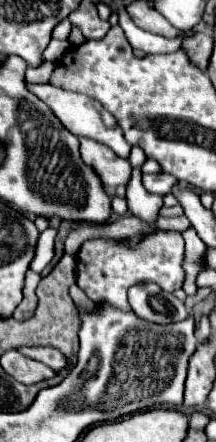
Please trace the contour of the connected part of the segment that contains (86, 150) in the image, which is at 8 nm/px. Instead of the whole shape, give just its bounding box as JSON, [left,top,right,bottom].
[79,137,131,187]

